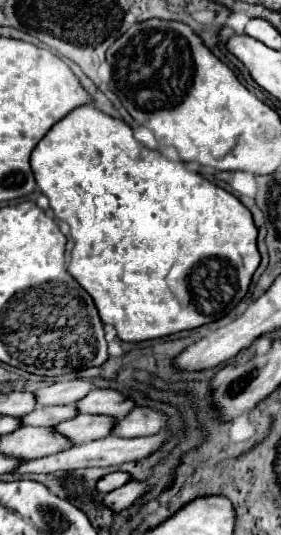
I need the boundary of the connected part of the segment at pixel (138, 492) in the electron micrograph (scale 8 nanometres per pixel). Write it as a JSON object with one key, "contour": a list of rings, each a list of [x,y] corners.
{"contour":[[[132,480],[132,482],[124,484],[122,488],[116,488],[114,492],[110,492],[110,494],[106,496],[106,504],[112,506],[112,510],[120,512],[120,510],[124,510],[124,508],[134,506],[134,504],[136,504],[142,496],[146,496],[150,490],[152,490],[150,484]]]}

